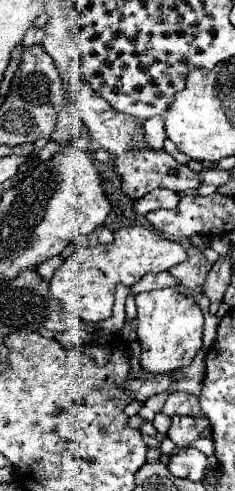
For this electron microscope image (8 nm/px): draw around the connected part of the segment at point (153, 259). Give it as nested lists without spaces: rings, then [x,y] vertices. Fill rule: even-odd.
[[[129,226],[115,232],[115,240],[111,244],[99,246],[79,246],[53,274],[49,282],[51,294],[69,310],[71,314],[83,318],[85,322],[101,322],[111,316],[113,310],[113,292],[115,286],[121,282],[131,286],[139,282],[145,274],[157,274],[173,268],[187,260],[185,250],[167,238],[143,228],[143,226]]]

